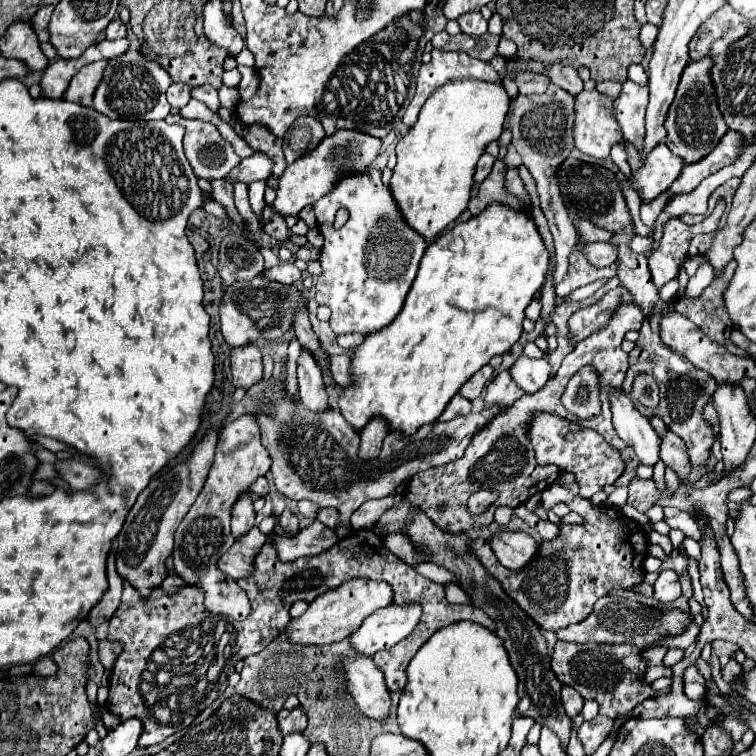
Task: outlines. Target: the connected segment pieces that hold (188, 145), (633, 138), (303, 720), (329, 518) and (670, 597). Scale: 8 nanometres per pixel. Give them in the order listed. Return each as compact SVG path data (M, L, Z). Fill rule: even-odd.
M169 114L165 122L185 128L183 150L199 178L225 178L239 164L241 158L211 122L189 120L181 114Z
M627 80L623 84L619 98L615 98L615 104L613 104L613 112L621 126L623 138L629 140L635 148L639 148L639 140L643 140L647 100L649 100L647 86Z
M301 706L293 708L293 710L281 710L277 714L277 722L279 722L279 730L283 734L291 734L291 732L303 732L307 726L307 716L303 712Z
M319 508L319 512L317 512L315 518L321 520L323 524L327 524L329 528L337 528L337 524L339 524L339 518L337 518L335 508Z
M663 570L653 588L655 588L655 598L659 602L673 602L677 596L681 596L679 574L675 570Z

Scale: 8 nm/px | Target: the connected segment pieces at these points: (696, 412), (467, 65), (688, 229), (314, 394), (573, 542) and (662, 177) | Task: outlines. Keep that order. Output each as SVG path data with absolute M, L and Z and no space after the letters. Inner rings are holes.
M655 314L655 316L647 316L643 320L643 326L639 330L639 340L635 342L635 348L629 352L629 370L627 370L623 382L623 391L626 396L629 396L635 374L651 372L661 388L661 404L655 410L655 414L667 424L667 428L673 434L677 434L679 438L685 440L691 464L695 464L697 468L705 468L709 462L709 456L711 456L711 446L715 442L715 436L713 436L713 430L709 428L709 424L705 422L703 410L713 400L717 382L713 380L711 374L697 370L689 360L675 354L671 348L667 348L661 342L661 334L659 334L661 318L663 318L663 314Z
M433 50L431 52L431 62L423 64L417 76L417 92L407 106L403 114L403 124L413 126L417 122L419 110L423 108L423 102L447 80L453 78L477 78L477 80L491 80L491 82L501 82L499 74L491 68L491 64L471 58L465 52L441 52Z
M719 200L715 206L715 212L701 224L687 226L679 218L671 218L663 226L663 238L661 238L659 246L655 248L655 252L649 256L649 270L651 270L653 282L657 288L661 288L665 282L677 278L679 266L685 260L689 240L701 232L715 232L723 212L725 212L725 202Z
M301 350L301 356L297 360L297 378L299 378L301 404L317 414L325 412L329 408L327 390L321 378L321 370L307 350Z
M558 481L548 486L540 495L545 510L552 509L558 503L569 504L571 510L581 514L585 522L563 524L559 528L559 536L553 540L543 540L535 558L519 572L501 566L491 546L483 538L477 538L473 548L475 552L479 552L479 560L483 560L483 566L501 580L503 590L509 592L513 600L523 606L523 610L533 620L537 620L543 630L557 632L585 620L591 614L595 600L607 596L611 590L633 588L641 584L645 576L641 564L647 556L649 542L647 533L645 536L640 524L637 523L636 530L635 521L622 512L617 512L618 516L611 516L614 511L611 506L595 506L591 500L572 495Z
M659 144L643 158L643 168L633 172L631 188L639 188L643 200L653 200L679 178L683 168L685 160L675 156L667 144Z

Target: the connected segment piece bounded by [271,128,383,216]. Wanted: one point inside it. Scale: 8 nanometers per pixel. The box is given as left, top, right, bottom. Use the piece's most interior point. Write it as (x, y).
(346, 152)

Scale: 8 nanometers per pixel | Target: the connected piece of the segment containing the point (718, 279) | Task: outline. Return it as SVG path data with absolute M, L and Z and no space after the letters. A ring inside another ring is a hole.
M729 262L723 268L721 276L715 276L713 282L703 290L703 294L691 298L685 294L685 288L679 288L677 296L671 302L673 310L683 314L685 318L689 318L691 322L699 324L699 328L711 338L711 340L719 340L719 344L723 344L729 352L743 356L743 358L751 358L747 352L743 352L741 348L735 348L727 336L727 328L721 324L731 324L727 310L723 308L723 292L733 276L735 270L735 262ZM715 328L725 328L725 330L715 330Z

